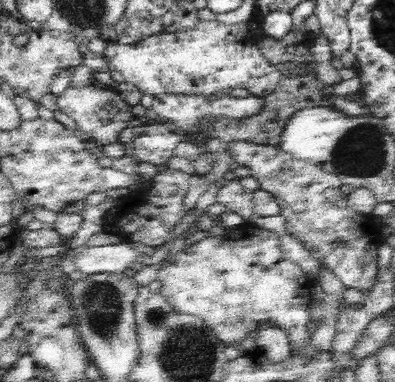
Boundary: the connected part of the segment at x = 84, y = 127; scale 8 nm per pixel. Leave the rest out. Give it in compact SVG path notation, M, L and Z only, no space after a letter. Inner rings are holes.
M68 85L63 93L57 96L57 107L76 121L77 131L81 135L90 141L96 141L100 146L108 145L108 143L119 143L118 135L120 135L120 131L128 127L130 119L136 118L132 114L132 105L124 101L116 90L98 89L90 85L82 87ZM106 103L113 103L121 109L115 120L112 120L109 124L104 124L104 120L100 120L98 114L96 114L96 109L106 105Z

